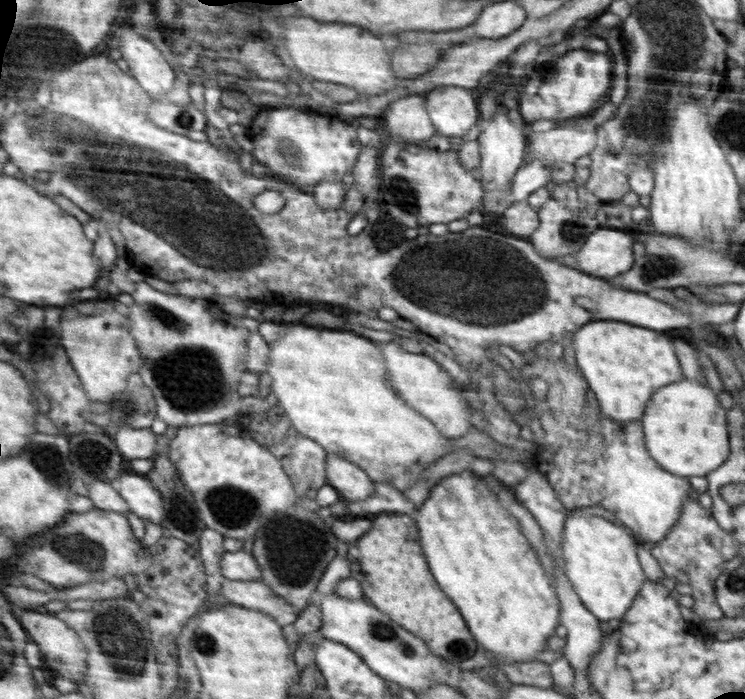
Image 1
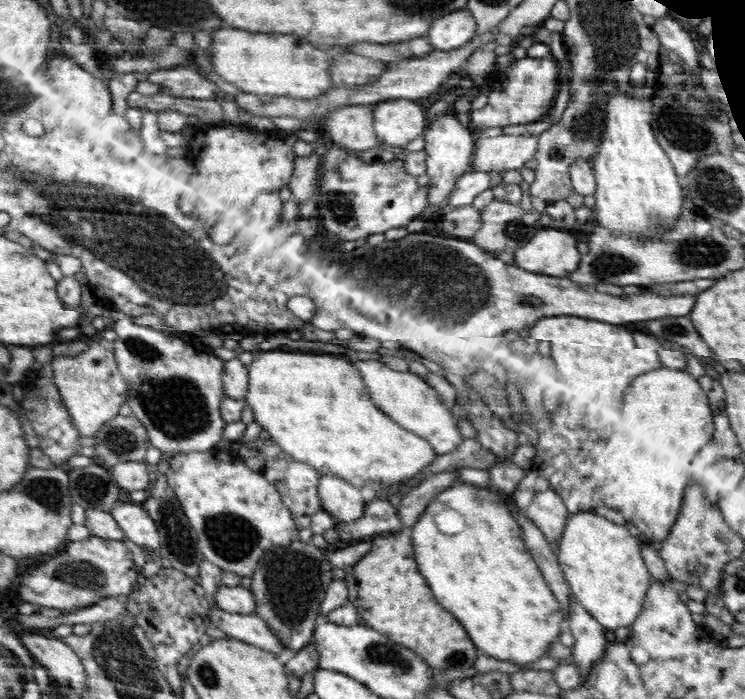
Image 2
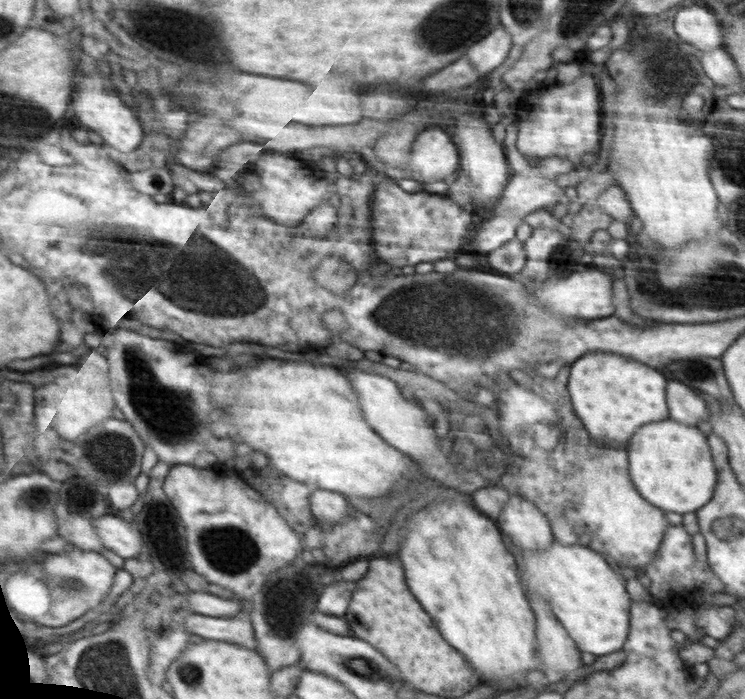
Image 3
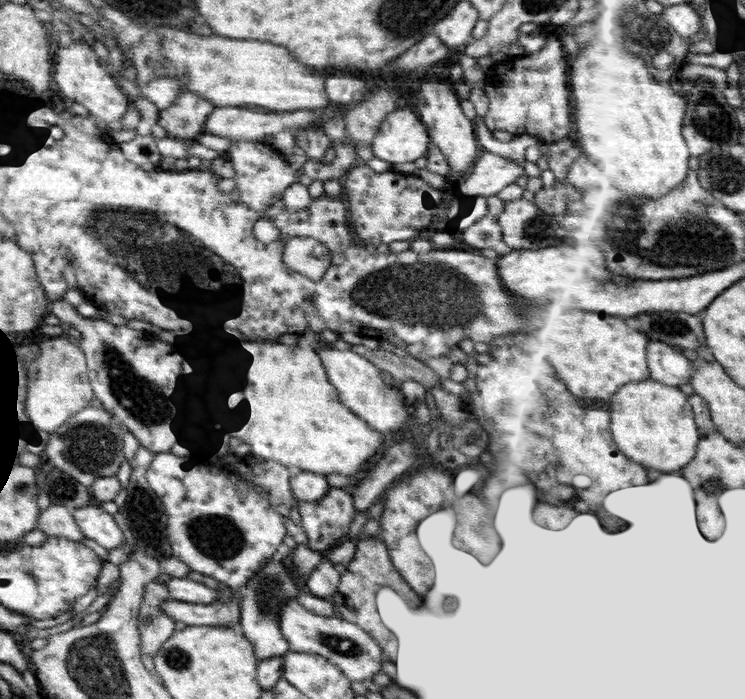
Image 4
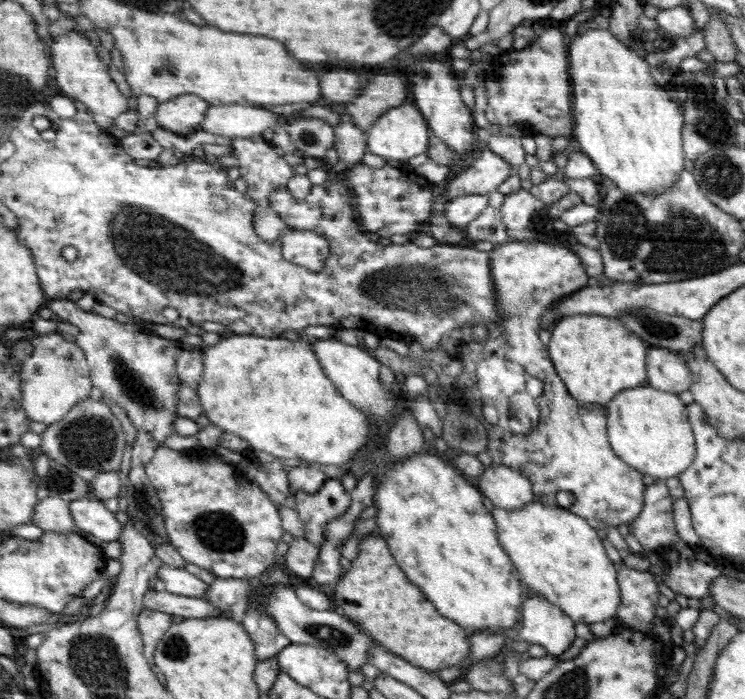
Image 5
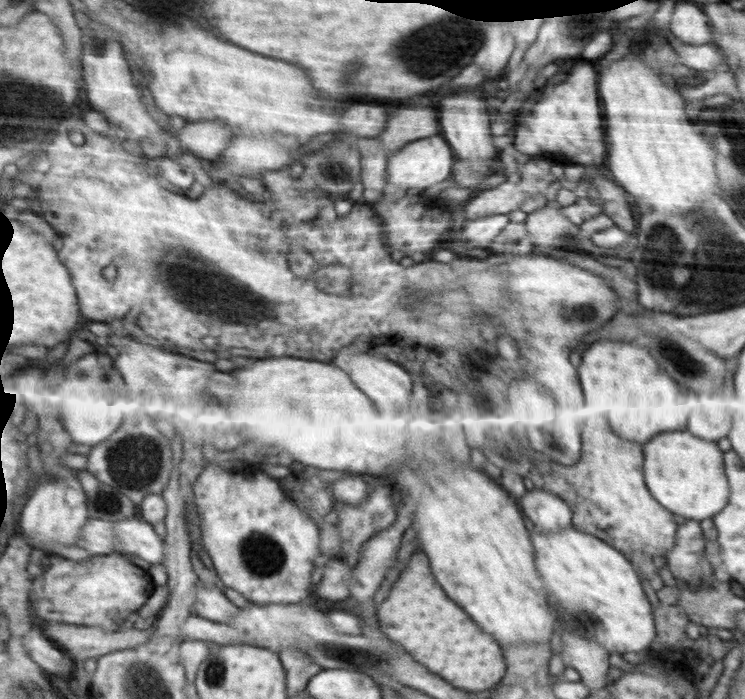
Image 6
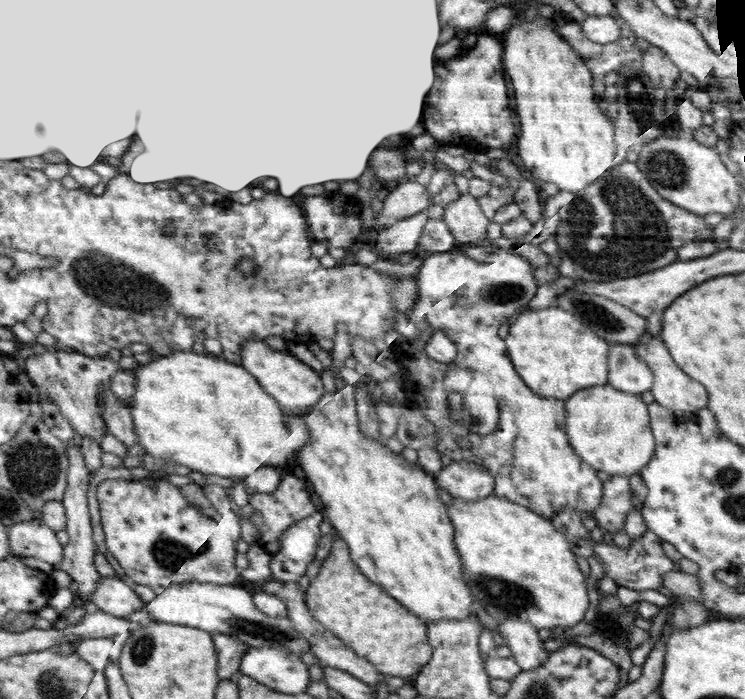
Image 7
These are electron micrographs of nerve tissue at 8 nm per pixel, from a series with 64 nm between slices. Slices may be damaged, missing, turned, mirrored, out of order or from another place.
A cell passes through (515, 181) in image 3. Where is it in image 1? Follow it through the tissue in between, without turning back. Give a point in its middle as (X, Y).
(568, 142)

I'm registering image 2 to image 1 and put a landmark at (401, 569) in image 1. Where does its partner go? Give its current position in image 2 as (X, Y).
(398, 588)

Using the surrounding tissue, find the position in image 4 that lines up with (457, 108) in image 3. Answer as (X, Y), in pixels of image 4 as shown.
(425, 87)

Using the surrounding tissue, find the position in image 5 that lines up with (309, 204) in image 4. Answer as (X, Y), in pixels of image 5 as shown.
(310, 198)

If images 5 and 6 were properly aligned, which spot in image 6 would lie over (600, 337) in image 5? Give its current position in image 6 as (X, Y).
(632, 372)

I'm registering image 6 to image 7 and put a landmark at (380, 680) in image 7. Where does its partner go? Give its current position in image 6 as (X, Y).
(453, 696)

